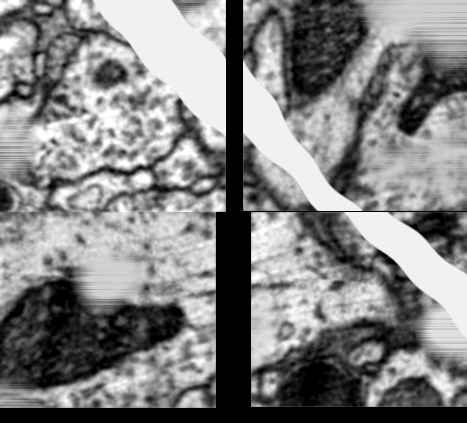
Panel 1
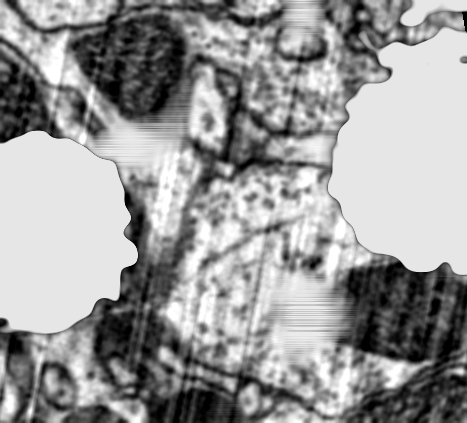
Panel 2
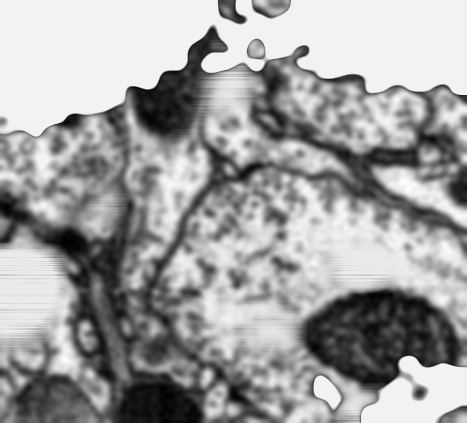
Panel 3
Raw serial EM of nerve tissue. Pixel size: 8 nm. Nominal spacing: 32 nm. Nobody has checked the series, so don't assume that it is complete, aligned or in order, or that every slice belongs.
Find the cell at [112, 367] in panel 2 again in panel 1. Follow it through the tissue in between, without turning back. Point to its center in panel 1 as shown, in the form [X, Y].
[372, 351]

